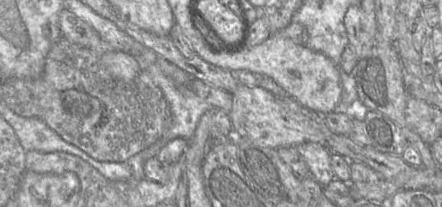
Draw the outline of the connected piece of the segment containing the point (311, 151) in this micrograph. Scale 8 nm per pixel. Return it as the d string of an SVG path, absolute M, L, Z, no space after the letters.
M305 142L296 146L305 160L310 174L322 186L337 179L331 166L331 152L322 144Z

